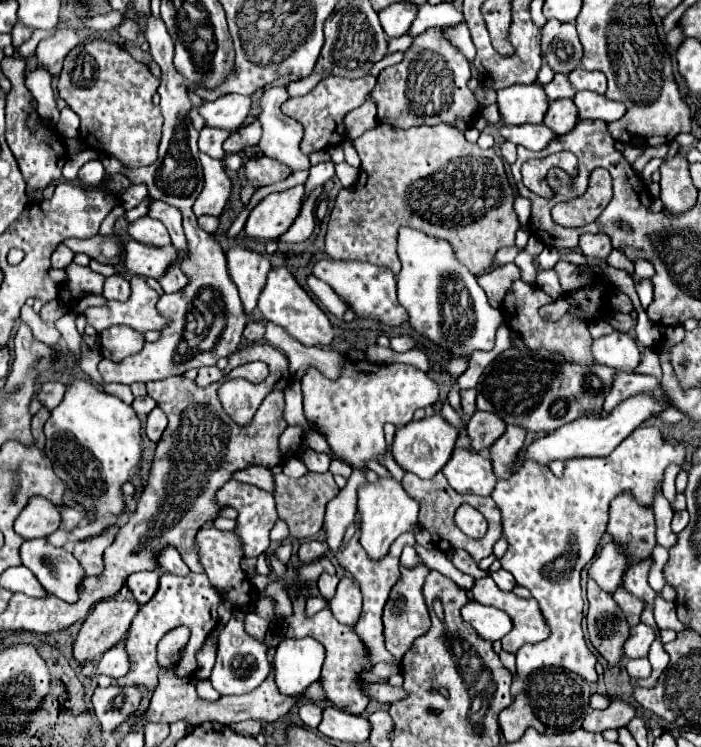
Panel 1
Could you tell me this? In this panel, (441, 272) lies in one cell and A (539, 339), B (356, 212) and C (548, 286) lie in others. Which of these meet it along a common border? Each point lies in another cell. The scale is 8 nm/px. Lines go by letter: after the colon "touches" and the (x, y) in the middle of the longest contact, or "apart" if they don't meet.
A: touches (502, 315)
B: touches (432, 236)
C: apart

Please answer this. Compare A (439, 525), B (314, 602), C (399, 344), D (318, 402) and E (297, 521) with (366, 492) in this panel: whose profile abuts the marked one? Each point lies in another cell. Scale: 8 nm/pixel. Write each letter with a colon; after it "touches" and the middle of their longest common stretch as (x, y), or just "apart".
A: touches (413, 499)
B: apart
C: apart
D: touches (356, 498)
E: apart

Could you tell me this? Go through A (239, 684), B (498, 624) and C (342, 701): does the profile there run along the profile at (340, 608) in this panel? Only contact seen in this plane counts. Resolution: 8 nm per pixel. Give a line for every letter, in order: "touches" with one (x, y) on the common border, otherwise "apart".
A: apart
B: apart
C: touches (337, 619)

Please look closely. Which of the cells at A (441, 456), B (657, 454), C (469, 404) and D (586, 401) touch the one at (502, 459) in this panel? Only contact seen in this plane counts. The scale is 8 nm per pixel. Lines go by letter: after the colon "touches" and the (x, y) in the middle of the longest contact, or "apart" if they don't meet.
A: apart
B: touches (505, 478)
C: apart
D: touches (518, 426)

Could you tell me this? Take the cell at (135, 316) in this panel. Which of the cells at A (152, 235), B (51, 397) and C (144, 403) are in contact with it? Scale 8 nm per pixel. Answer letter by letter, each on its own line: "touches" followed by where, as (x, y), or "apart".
A: apart
B: apart
C: apart

